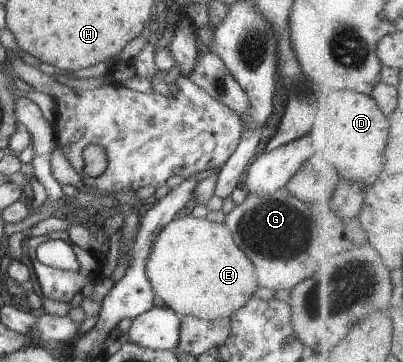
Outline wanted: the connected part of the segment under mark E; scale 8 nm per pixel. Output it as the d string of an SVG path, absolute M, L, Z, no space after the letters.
M191 215L174 217L166 223L156 239L152 239L152 247L148 251L144 263L144 275L150 283L154 296L159 297L166 307L182 316L193 316L204 321L230 318L230 315L240 309L256 289L254 267L240 249L234 244L230 231L223 224L213 223L206 218L194 218Z

